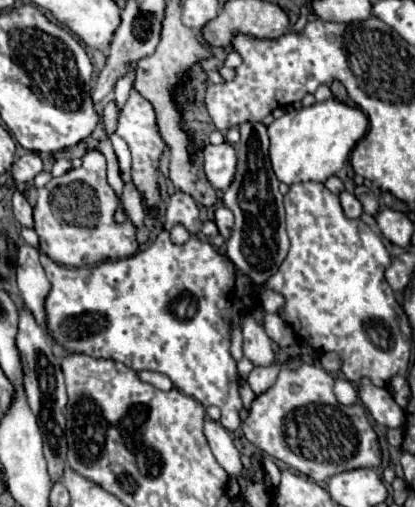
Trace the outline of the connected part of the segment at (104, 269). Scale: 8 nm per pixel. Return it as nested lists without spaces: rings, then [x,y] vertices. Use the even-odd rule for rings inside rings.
[[[163,230],[159,234],[159,238],[139,250],[137,254],[129,256],[129,258],[123,258],[123,260],[115,260],[115,262],[103,262],[99,266],[93,268],[63,268],[61,264],[53,262],[51,258],[47,258],[45,254],[41,254],[41,264],[47,272],[47,278],[51,282],[51,292],[47,296],[47,302],[45,302],[45,312],[47,312],[47,330],[49,334],[53,336],[55,342],[59,342],[61,346],[65,346],[67,350],[75,350],[75,352],[81,352],[81,354],[87,354],[87,356],[93,356],[93,358],[111,358],[115,362],[123,362],[125,366],[133,368],[133,370],[153,370],[153,372],[161,372],[165,374],[167,378],[171,378],[173,386],[179,388],[181,392],[185,392],[187,396],[193,396],[197,398],[203,406],[219,406],[223,408],[223,426],[227,430],[237,430],[239,424],[241,424],[241,418],[239,418],[239,410],[243,408],[241,404],[241,398],[239,398],[239,374],[237,374],[237,362],[233,360],[231,352],[229,352],[229,346],[231,346],[231,328],[233,326],[241,326],[243,324],[243,318],[247,312],[253,310],[255,302],[259,302],[259,292],[257,288],[253,286],[249,274],[243,274],[229,258],[227,254],[221,254],[217,252],[207,240],[201,240],[197,236],[191,236],[191,240],[187,240],[185,244],[173,244],[171,238],[169,238],[169,232]],[[237,288],[243,288],[243,302],[239,300],[239,296],[235,294]]]

